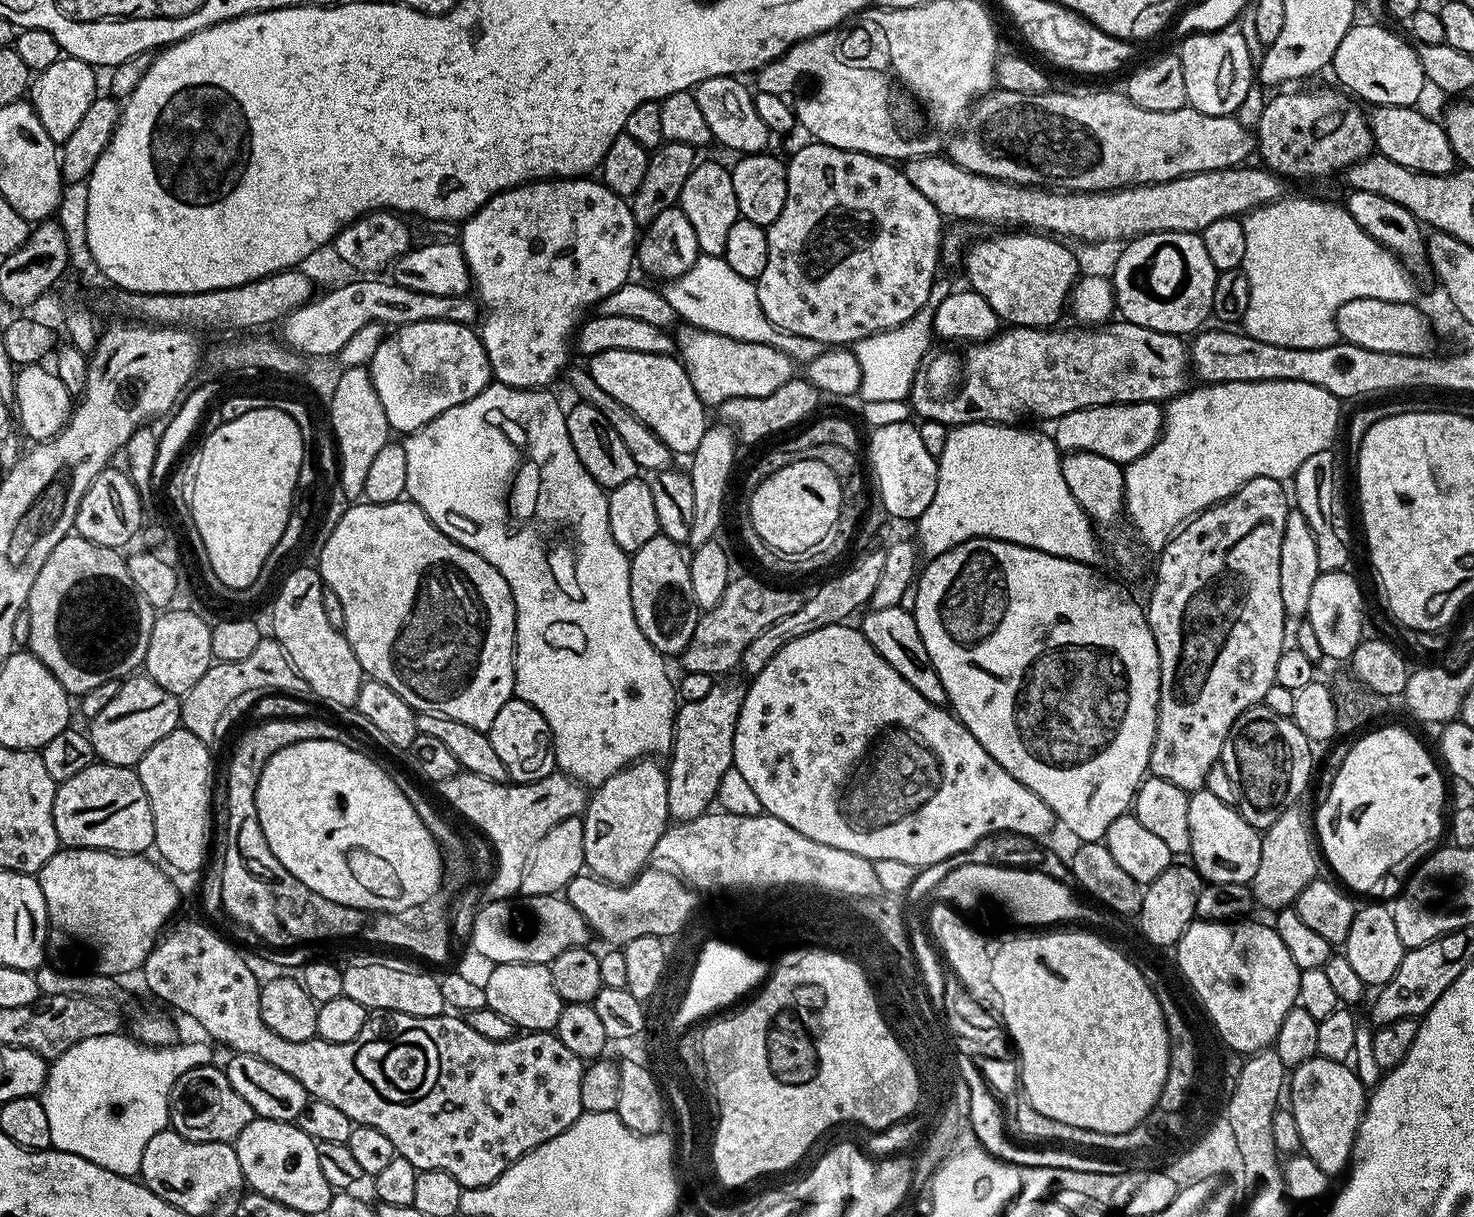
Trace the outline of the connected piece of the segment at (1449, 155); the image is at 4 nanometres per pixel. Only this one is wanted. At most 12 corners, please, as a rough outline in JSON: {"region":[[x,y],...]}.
{"region":[[1373,107],[1381,156],[1415,172],[1457,167],[1444,125],[1419,107]]}

